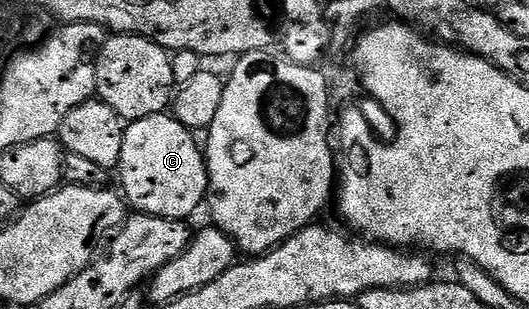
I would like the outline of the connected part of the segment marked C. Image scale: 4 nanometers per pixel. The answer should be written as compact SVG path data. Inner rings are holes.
M171 114L148 116L126 127L119 165L120 191L140 215L188 221L189 215L206 203L209 165L205 163L202 145L193 136L196 135Z

